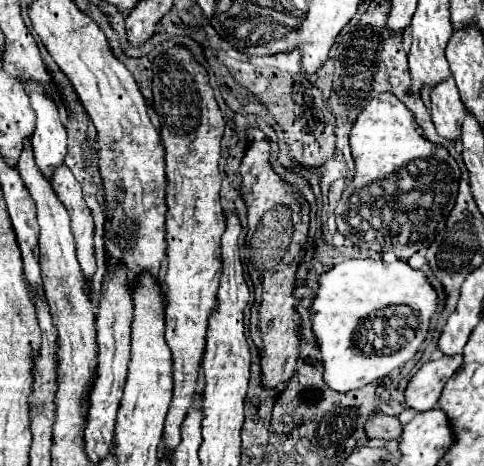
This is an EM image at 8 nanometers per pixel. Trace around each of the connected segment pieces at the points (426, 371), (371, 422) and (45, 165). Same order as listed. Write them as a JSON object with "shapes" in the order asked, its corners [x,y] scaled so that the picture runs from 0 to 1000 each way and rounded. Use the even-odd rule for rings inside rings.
{"shapes":[[[[917,762],[901,775],[876,779],[864,792],[864,800],[847,813],[835,839],[839,873],[851,873],[860,882],[884,882],[905,873],[905,852],[913,843],[913,830],[950,783],[955,783],[950,762],[938,762],[938,766]]],[[[777,882],[773,891],[760,895],[756,903],[756,933],[760,938],[781,938],[781,942],[822,942],[822,929],[831,925],[831,912],[818,895],[793,891]]],[[[54,174],[50,182],[66,234],[74,238],[74,281],[66,290],[70,345],[83,371],[103,388],[136,337],[136,277],[124,264],[120,225],[107,212],[95,212],[87,187],[70,174]]]]}

